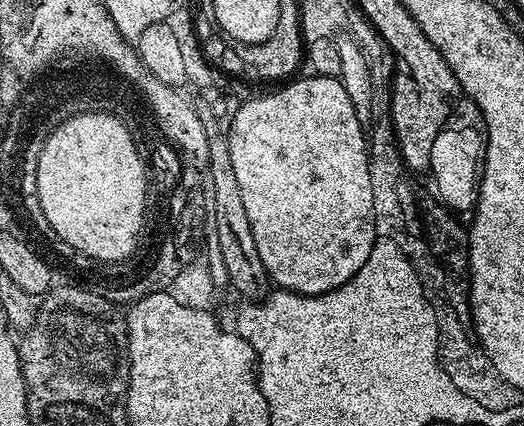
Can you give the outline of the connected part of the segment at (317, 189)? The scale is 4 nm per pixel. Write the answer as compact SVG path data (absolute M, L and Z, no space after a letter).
M304 74L301 77L301 80L293 79L291 82L277 87L280 88L277 92L256 96L253 100L246 101L240 109L237 107L230 116L231 124L227 140L235 177L238 178L239 189L242 192L243 205L246 208L250 226L253 228L258 255L262 258L262 265L268 272L269 281L277 289L285 292L317 296L326 294L330 290L338 290L338 286L350 282L350 278L354 278L354 274L358 274L358 270L362 270L362 262L366 262L366 258L370 258L370 250L378 237L375 230L374 190L371 186L372 171L368 165L368 141L366 141L363 128L358 122L358 114L354 114L354 102L350 102L350 94L346 94L344 83L335 76Z

